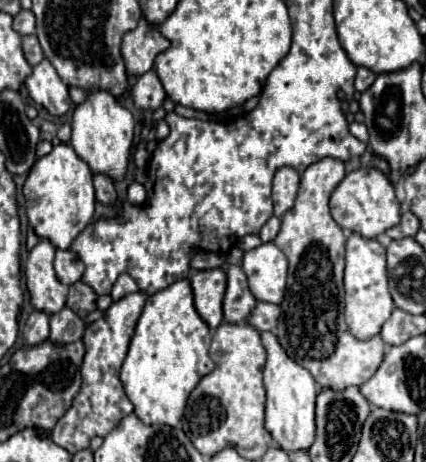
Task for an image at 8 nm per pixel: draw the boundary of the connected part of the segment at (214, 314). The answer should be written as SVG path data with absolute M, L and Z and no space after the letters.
M223 269L197 271L191 277L195 309L211 329L217 329L223 321L221 303L225 295L225 281L227 281L227 275Z

